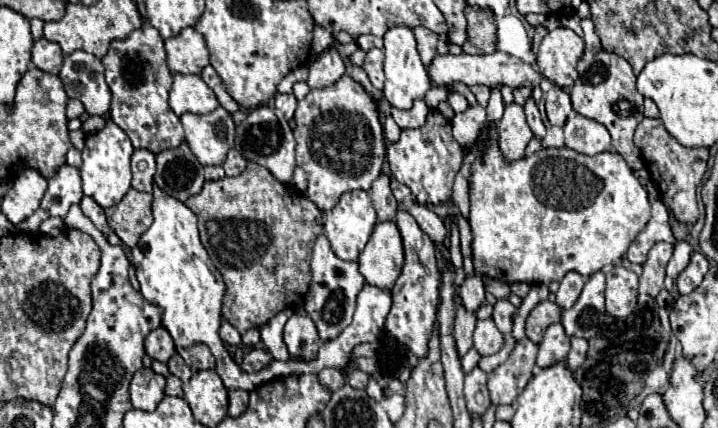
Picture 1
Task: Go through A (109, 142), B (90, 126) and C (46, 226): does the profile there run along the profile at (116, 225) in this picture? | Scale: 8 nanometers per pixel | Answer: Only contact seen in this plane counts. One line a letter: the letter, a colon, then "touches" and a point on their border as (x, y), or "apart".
A: touches (119, 201)
B: apart
C: apart

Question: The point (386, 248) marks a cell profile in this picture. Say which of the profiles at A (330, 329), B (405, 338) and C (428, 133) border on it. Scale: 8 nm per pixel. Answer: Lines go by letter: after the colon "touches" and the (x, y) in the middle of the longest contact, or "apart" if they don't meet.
A: touches (360, 272)
B: touches (403, 252)
C: apart

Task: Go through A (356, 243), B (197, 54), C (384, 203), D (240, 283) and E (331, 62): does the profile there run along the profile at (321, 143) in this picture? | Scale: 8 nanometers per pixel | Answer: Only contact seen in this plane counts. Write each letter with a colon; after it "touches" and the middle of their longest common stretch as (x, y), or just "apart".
A: touches (343, 194)
B: apart
C: touches (373, 180)
D: touches (315, 204)
E: touches (330, 84)

